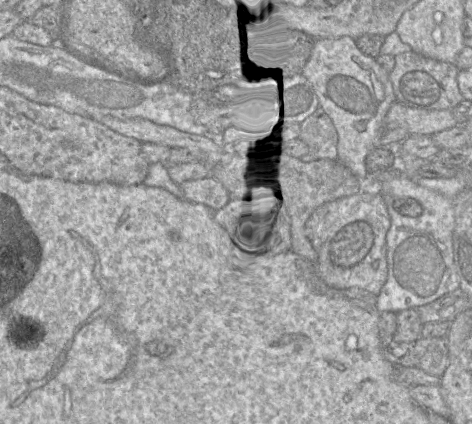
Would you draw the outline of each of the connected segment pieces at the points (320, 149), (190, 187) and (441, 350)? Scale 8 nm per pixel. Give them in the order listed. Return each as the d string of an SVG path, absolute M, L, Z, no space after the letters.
M316 108L293 125L293 138L302 142L306 147L305 161L337 159L337 131L322 108Z
M211 174L185 181L180 186L189 201L205 204L212 210L219 210L234 199L234 195Z
M420 337L414 342L414 366L441 377L448 366L446 338Z

